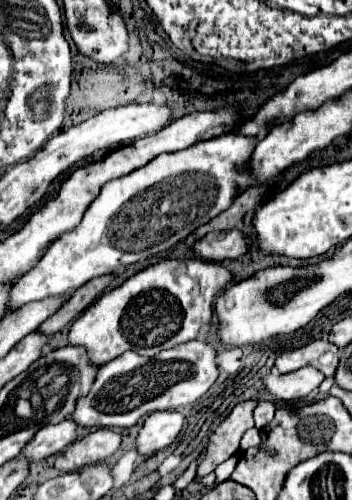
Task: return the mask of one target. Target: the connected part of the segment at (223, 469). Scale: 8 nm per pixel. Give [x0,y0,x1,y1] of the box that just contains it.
[214,455,238,483]

